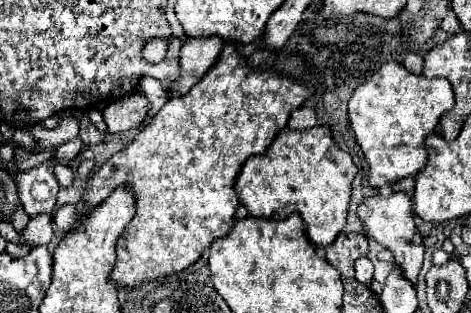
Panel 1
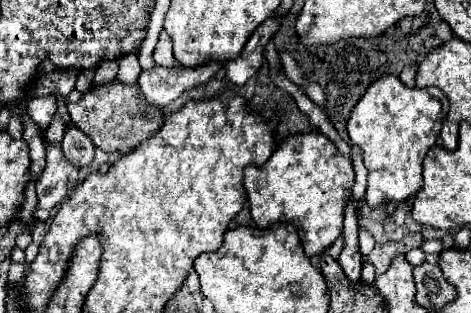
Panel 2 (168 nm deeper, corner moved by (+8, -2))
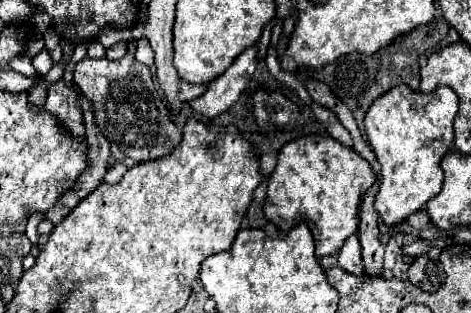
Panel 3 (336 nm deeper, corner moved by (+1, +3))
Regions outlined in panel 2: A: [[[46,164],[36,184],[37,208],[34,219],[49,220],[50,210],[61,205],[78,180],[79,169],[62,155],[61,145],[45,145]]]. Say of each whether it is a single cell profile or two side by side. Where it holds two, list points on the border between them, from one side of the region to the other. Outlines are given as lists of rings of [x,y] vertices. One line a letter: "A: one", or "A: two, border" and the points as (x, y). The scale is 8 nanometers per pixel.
A: one

